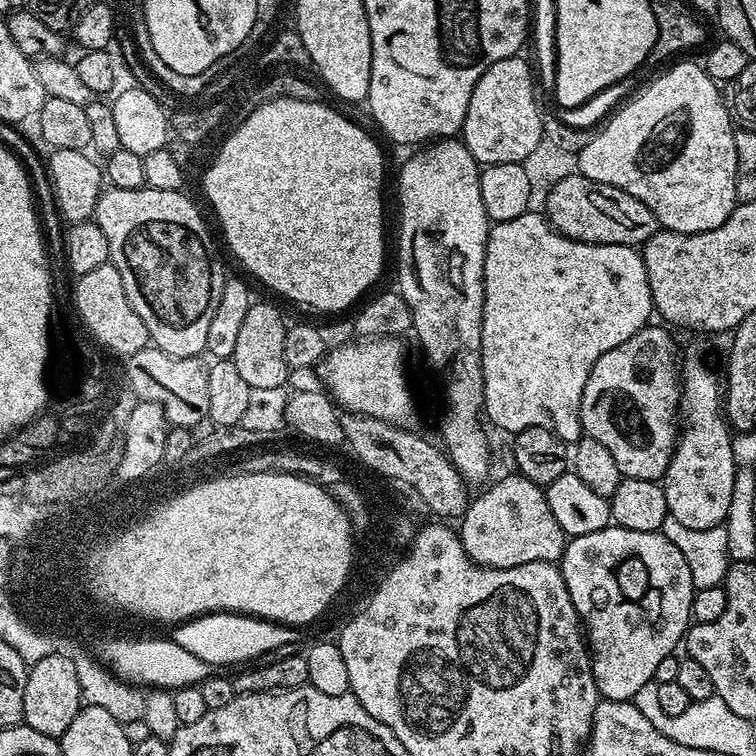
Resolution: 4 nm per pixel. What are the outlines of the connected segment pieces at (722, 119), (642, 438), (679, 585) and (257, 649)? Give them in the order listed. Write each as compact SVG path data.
M699 63L696 64L676 64L673 68L665 67L657 80L652 80L633 100L628 100L608 121L604 124L604 129L597 131L592 141L588 142L585 148L575 157L579 175L586 178L594 178L594 182L602 182L606 186L618 186L618 190L626 190L638 202L650 206L650 214L654 214L657 225L661 229L670 232L681 232L682 234L698 234L706 230L714 230L730 218L730 214L736 209L738 203L736 199L736 171L738 170L738 154L734 150L734 119L730 111L729 101L720 93L721 85L708 77Z
M646 326L638 330L638 334L626 338L622 346L606 350L606 354L602 354L598 362L594 362L594 370L590 370L590 378L586 378L586 386L582 390L580 427L585 437L602 442L610 450L611 457L618 464L621 477L660 482L670 466L672 451L676 449L682 384L678 379L676 344L667 332L669 329L652 327Z
M609 526L598 530L594 534L582 534L573 536L564 545L564 554L558 561L558 567L564 576L566 590L570 590L570 602L574 602L574 610L580 616L580 623L586 633L586 643L590 649L592 658L592 673L594 682L598 686L601 697L605 700L632 700L642 690L642 686L653 683L652 675L654 669L662 663L662 658L673 655L681 647L682 641L690 627L692 619L692 593L694 591L691 582L690 569L686 559L669 538L663 536L662 532L639 532L638 530L626 530Z
M205 613L203 616L183 621L173 632L174 642L213 666L238 662L246 664L277 653L285 649L282 647L296 644L304 638L299 627L277 624L276 621L261 620L243 613Z

